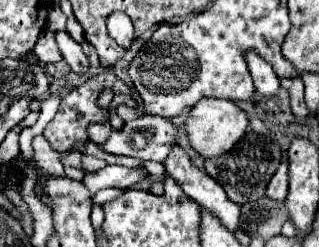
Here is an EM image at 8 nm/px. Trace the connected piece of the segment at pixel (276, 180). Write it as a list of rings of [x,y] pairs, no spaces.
[[[286,161],[280,163],[278,171],[274,173],[272,181],[268,183],[266,195],[274,201],[284,201],[284,197],[288,195],[288,163]]]

